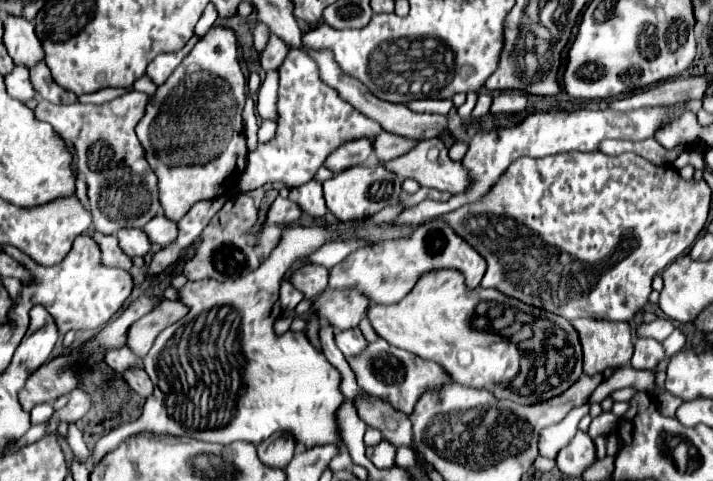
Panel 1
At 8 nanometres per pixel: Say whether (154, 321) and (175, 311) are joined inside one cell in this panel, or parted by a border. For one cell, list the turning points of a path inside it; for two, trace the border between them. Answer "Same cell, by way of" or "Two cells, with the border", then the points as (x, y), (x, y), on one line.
Same cell, by way of (164, 315)

